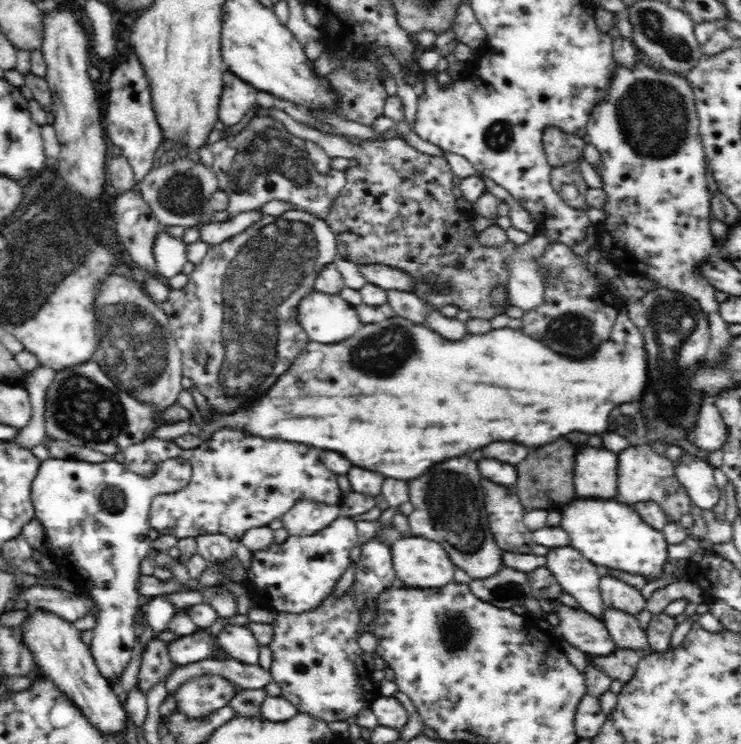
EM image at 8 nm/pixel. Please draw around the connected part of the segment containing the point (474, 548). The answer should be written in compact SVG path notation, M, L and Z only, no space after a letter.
M456 456L456 458L444 460L428 468L428 472L425 470L419 477L410 479L407 485L409 501L413 504L413 511L408 516L410 535L442 545L457 569L464 570L471 579L490 578L502 572L504 552L495 542L489 527L488 513L484 504L484 489L480 488L480 472L474 460L470 460L468 456Z

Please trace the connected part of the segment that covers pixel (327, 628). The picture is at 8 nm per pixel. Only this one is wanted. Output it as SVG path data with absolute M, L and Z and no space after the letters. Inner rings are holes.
M355 590L346 592L342 598L334 598L332 594L329 594L327 597L324 597L324 600L321 600L321 604L318 605L316 609L310 609L308 612L302 613L280 612L280 614L276 616L274 624L271 624L273 629L273 639L269 644L270 650L272 651L272 662L269 671L270 675L272 675L272 679L280 685L282 697L292 702L300 713L308 713L309 715L314 716L314 718L323 720L326 723L346 721L350 716L356 716L360 711L369 709L371 707L371 702L374 702L374 700L377 699L377 685L371 679L370 672L364 665L364 660L367 654L362 650L362 648L360 648L360 646L358 646L358 628L362 626L362 615L355 604L356 595L358 594L355 593Z

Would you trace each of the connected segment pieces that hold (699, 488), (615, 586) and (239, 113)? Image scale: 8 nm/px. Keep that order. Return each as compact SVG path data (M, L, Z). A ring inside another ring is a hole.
M684 452L674 468L694 505L711 511L716 508L720 502L720 489L714 479L714 468L708 461Z
M602 576L600 578L599 592L606 608L614 608L635 616L647 607L647 600L642 597L641 590L628 586L626 582Z
M230 70L224 72L224 90L220 96L219 119L227 126L239 123L246 113L255 108L259 91L241 80Z

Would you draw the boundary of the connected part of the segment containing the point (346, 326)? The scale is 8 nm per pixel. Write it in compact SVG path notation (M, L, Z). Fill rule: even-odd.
M312 290L299 304L298 318L308 338L320 344L346 340L363 325L354 305L339 294Z

